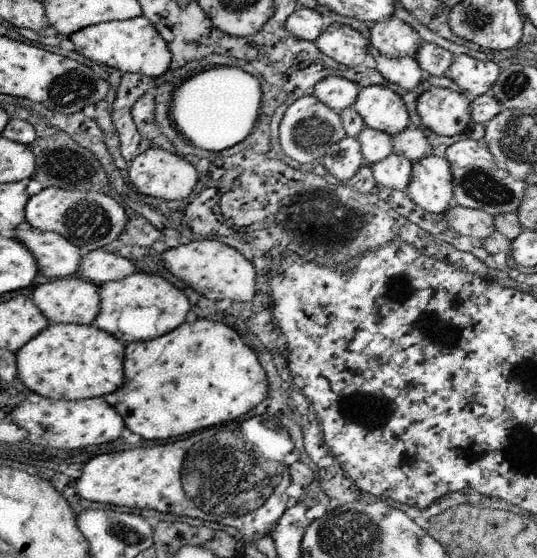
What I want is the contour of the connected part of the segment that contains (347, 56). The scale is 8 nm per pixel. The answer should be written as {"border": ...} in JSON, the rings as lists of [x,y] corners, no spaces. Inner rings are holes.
{"border":[[[333,23],[314,41],[324,55],[348,67],[362,64],[368,53],[368,41],[350,26]]]}

